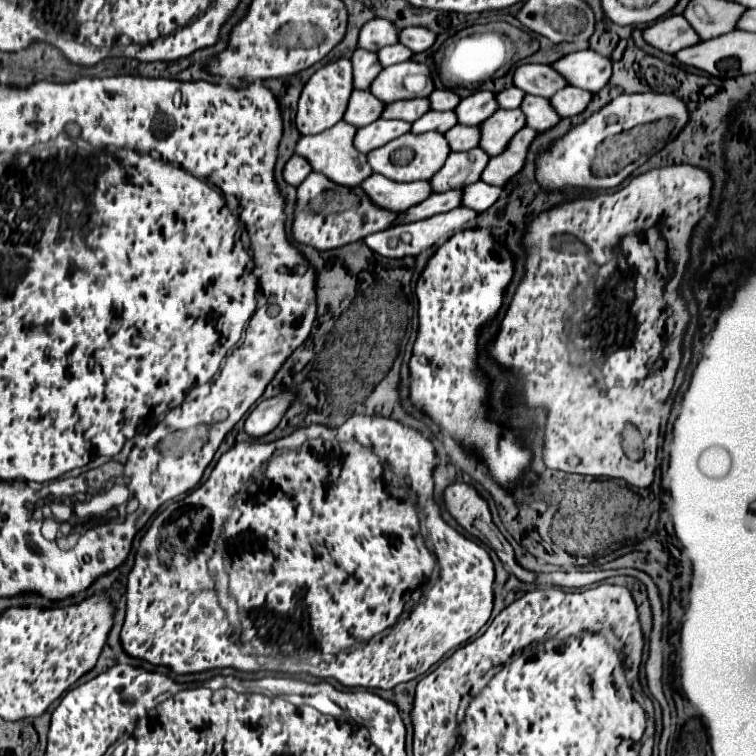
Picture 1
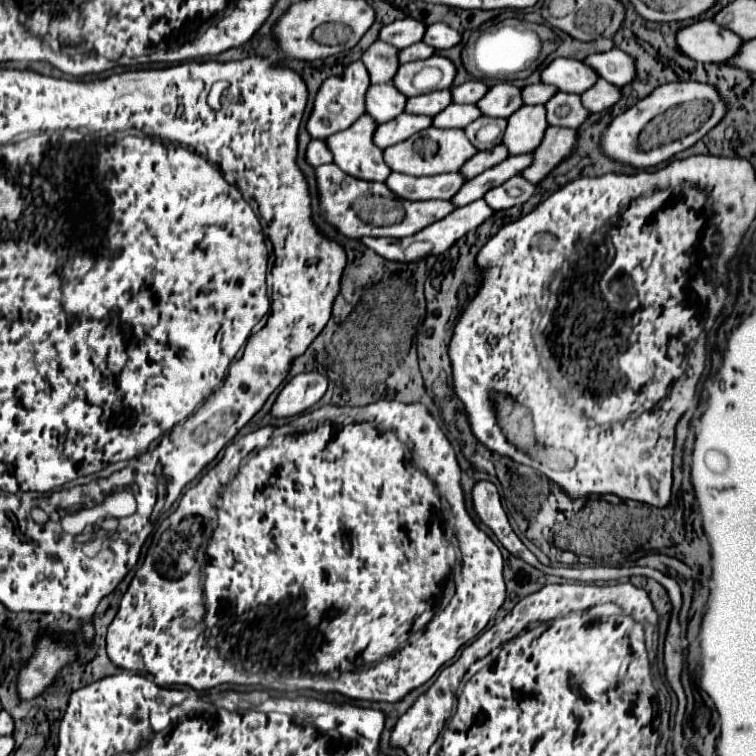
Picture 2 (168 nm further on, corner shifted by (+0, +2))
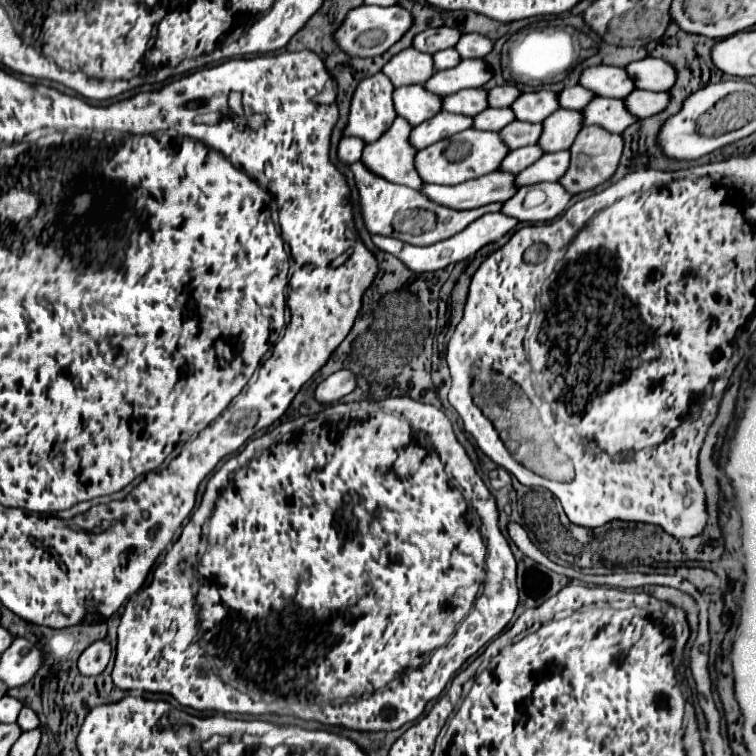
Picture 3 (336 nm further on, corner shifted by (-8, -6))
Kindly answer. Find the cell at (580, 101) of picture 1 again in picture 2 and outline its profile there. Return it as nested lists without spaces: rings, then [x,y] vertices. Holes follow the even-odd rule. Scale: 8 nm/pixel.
[[[600,79],[590,89],[582,93],[582,105],[588,111],[606,111],[620,99],[620,89],[614,85],[608,85],[608,81]]]

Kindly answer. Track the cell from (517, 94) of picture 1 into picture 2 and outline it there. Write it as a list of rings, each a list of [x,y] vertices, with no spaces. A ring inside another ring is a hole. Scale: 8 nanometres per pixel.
[[[544,83],[526,85],[526,87],[520,89],[524,105],[540,105],[540,103],[548,101],[548,97],[552,97],[552,93],[556,93],[556,91],[550,85],[544,85]]]

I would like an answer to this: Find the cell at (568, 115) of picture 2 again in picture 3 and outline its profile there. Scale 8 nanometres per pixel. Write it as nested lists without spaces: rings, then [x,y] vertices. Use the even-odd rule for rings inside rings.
[[[596,97],[596,101],[592,101],[592,105],[588,105],[588,109],[584,109],[582,113],[586,125],[604,125],[614,133],[622,133],[626,127],[638,121],[638,117],[626,109],[622,99]]]

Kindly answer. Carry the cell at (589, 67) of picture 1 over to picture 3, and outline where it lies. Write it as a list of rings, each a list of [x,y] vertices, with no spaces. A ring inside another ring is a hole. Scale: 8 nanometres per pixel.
[[[646,57],[642,61],[630,63],[626,69],[628,69],[628,73],[632,73],[632,77],[636,77],[638,89],[670,91],[672,85],[676,83],[676,69],[672,63],[668,63],[664,59]]]

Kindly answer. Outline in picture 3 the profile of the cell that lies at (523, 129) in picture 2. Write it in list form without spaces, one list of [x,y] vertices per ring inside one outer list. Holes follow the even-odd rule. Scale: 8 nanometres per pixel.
[[[558,109],[542,125],[544,125],[544,133],[538,145],[544,145],[548,153],[562,151],[562,149],[570,149],[570,145],[576,141],[578,133],[584,127],[584,115],[572,109]]]

